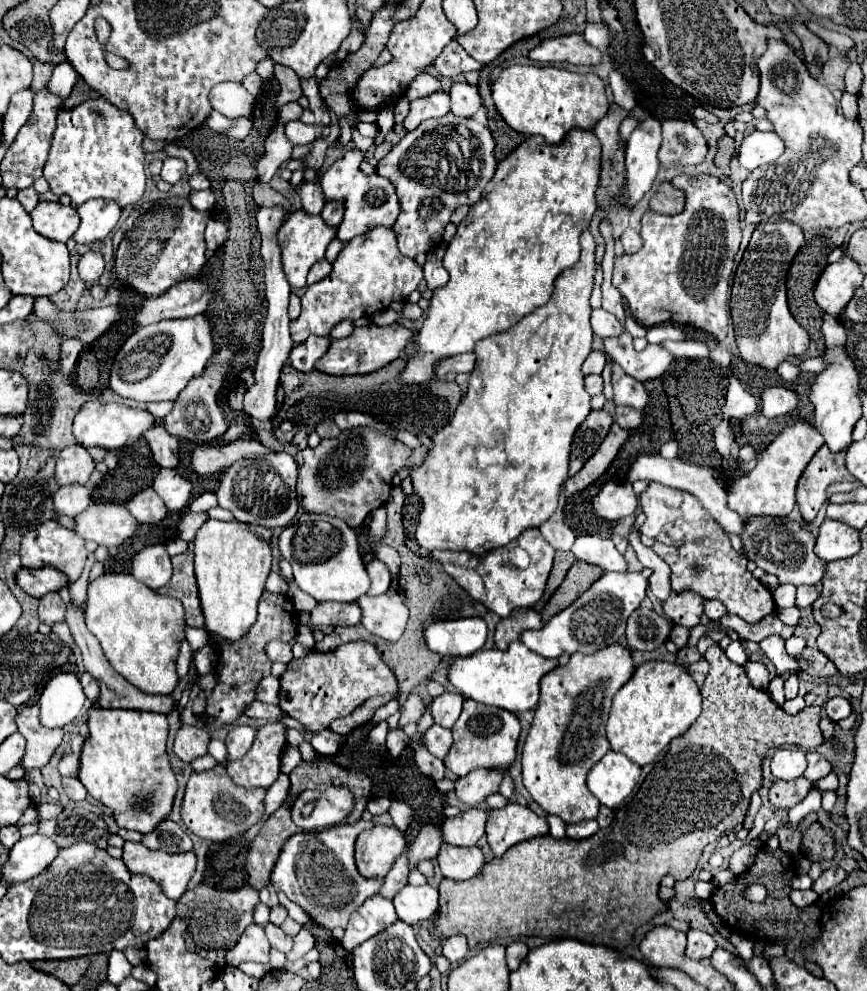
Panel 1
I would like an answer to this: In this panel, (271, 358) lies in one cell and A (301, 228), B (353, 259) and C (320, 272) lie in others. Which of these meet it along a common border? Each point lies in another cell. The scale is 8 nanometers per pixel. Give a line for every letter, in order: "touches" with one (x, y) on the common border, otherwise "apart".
A: touches (280, 257)
B: touches (290, 333)
C: apart

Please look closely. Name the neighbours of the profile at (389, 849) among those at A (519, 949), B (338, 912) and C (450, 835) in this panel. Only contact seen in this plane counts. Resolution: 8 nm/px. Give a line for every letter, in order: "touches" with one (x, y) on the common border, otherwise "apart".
A: apart
B: touches (354, 857)
C: apart

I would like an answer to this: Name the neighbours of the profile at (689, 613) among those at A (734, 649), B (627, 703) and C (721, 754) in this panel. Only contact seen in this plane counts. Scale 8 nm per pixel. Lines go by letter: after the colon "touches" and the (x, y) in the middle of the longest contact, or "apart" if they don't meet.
A: apart
B: apart
C: apart

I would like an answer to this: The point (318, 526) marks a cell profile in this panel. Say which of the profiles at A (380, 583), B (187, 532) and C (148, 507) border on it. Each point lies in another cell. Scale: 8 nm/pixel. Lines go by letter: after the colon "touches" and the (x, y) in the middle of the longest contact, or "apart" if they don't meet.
A: touches (369, 577)
B: apart
C: apart

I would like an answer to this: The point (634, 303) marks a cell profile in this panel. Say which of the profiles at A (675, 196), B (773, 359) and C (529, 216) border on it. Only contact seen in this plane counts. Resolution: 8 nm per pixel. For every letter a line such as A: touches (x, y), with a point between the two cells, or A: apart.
A: touches (678, 212)
B: touches (729, 305)
C: apart

